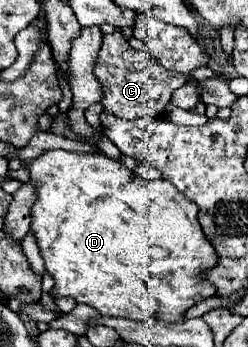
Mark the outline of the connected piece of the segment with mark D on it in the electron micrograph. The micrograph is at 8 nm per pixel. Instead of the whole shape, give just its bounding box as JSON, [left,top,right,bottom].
[23,149,217,321]

